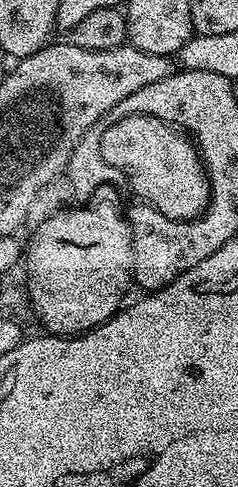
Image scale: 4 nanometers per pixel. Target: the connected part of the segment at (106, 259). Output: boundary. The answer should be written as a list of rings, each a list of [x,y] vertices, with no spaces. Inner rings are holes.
[[[102,204],[99,208],[86,208],[90,206],[74,206],[78,208],[66,208],[63,212],[54,212],[38,229],[34,232],[30,244],[24,248],[24,267],[26,269],[26,281],[30,291],[30,304],[34,307],[34,314],[38,317],[39,325],[47,333],[56,336],[77,336],[84,332],[90,332],[93,328],[99,328],[106,320],[111,320],[123,307],[122,299],[126,296],[126,291],[132,288],[132,269],[134,266],[134,247],[130,237],[129,219],[114,204]]]

